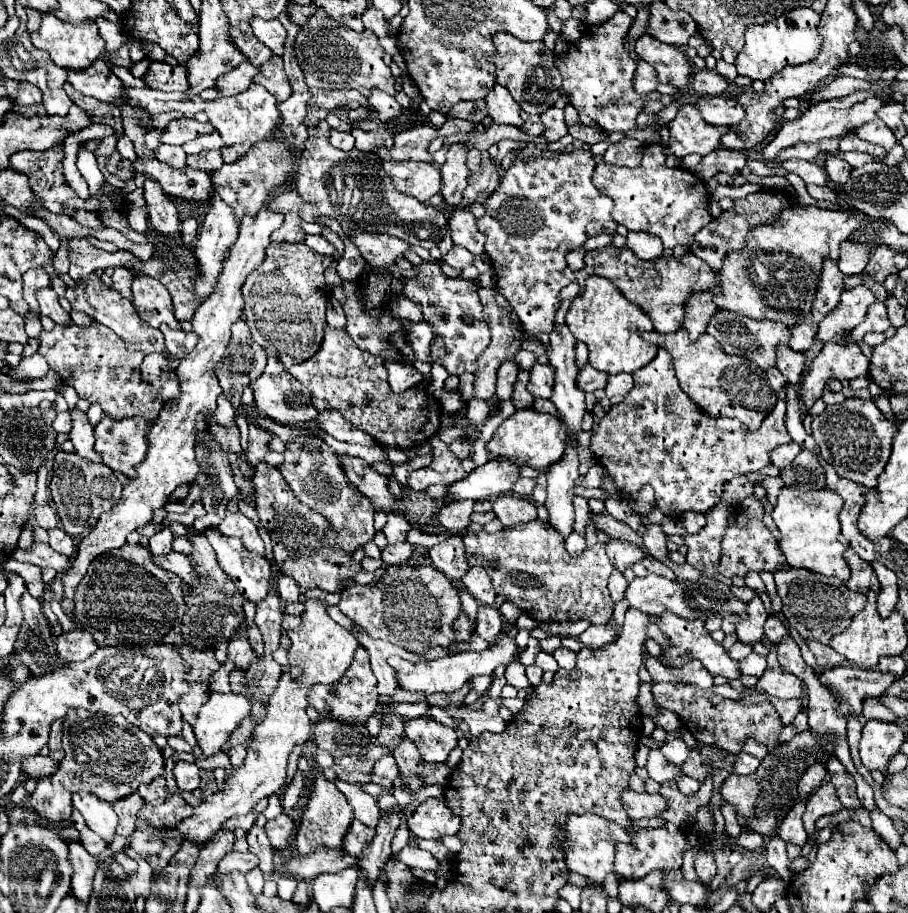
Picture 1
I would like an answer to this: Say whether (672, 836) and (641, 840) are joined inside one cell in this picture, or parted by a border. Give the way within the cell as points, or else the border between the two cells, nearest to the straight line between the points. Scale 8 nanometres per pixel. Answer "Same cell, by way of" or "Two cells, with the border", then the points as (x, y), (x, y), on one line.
Same cell, by way of (647, 837)

